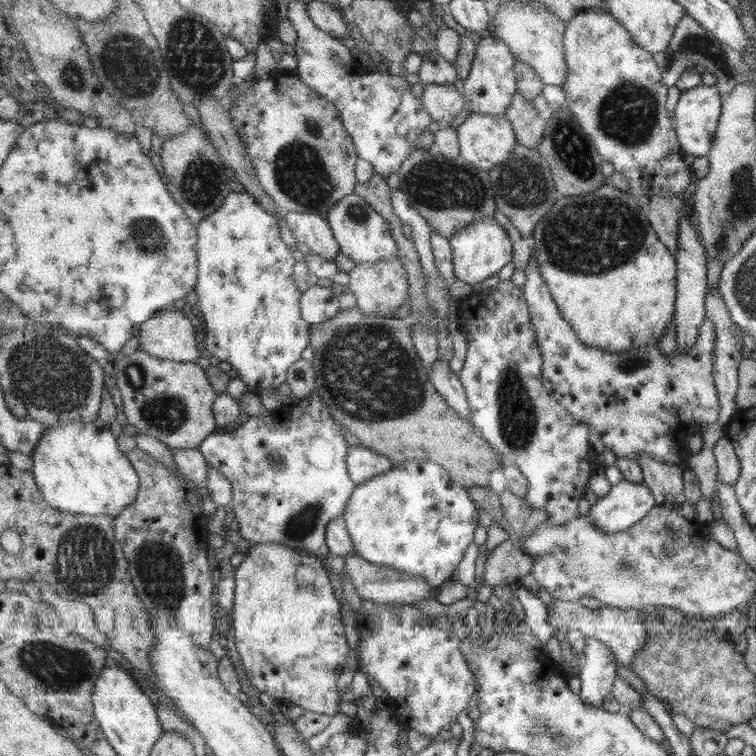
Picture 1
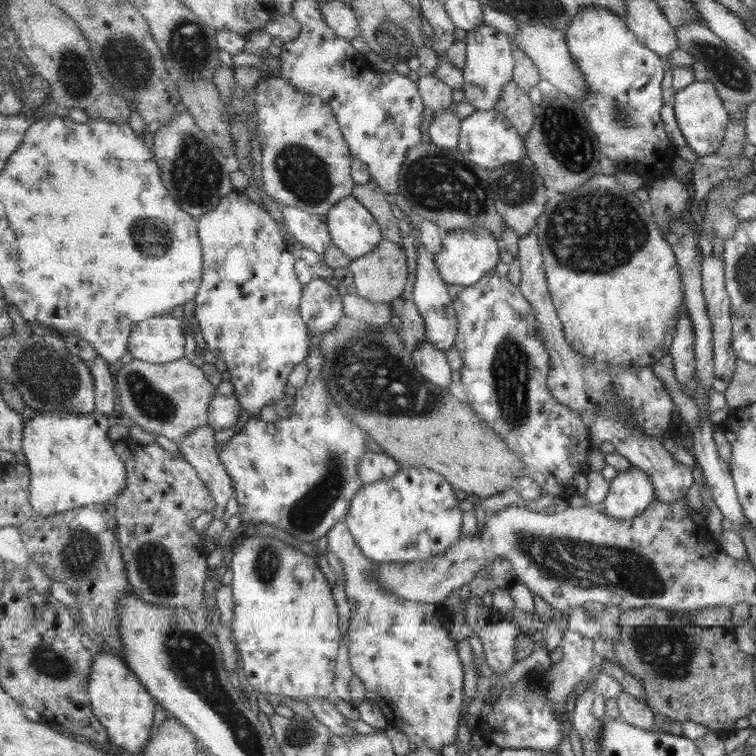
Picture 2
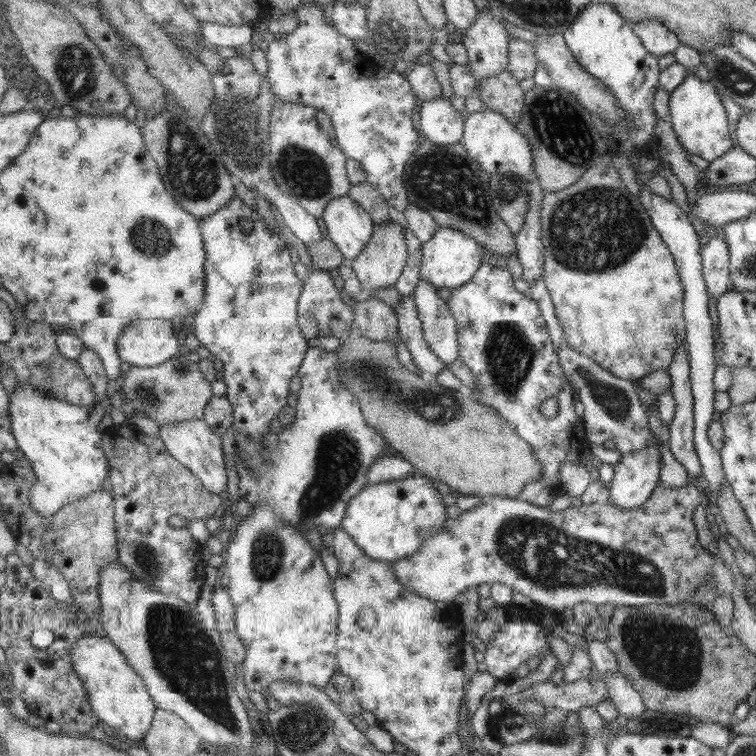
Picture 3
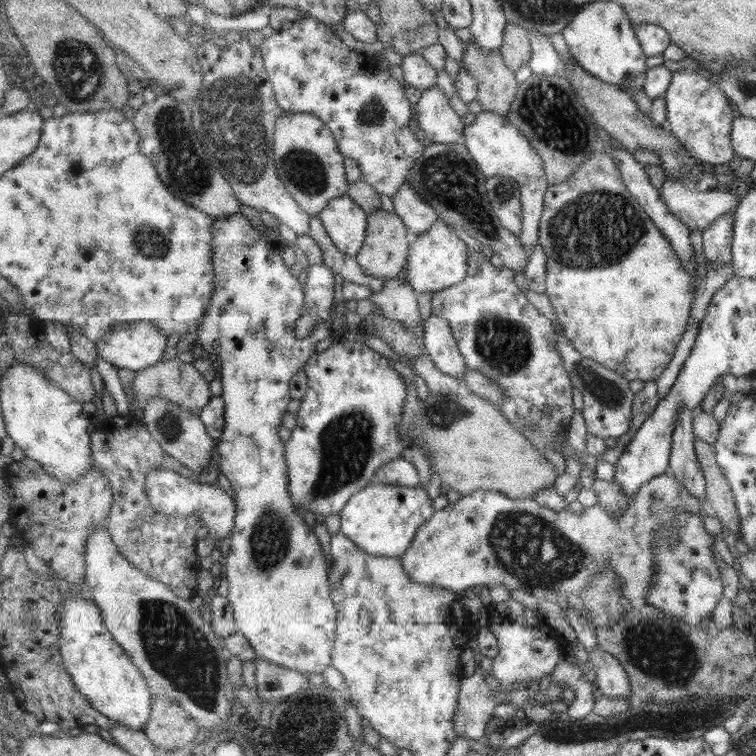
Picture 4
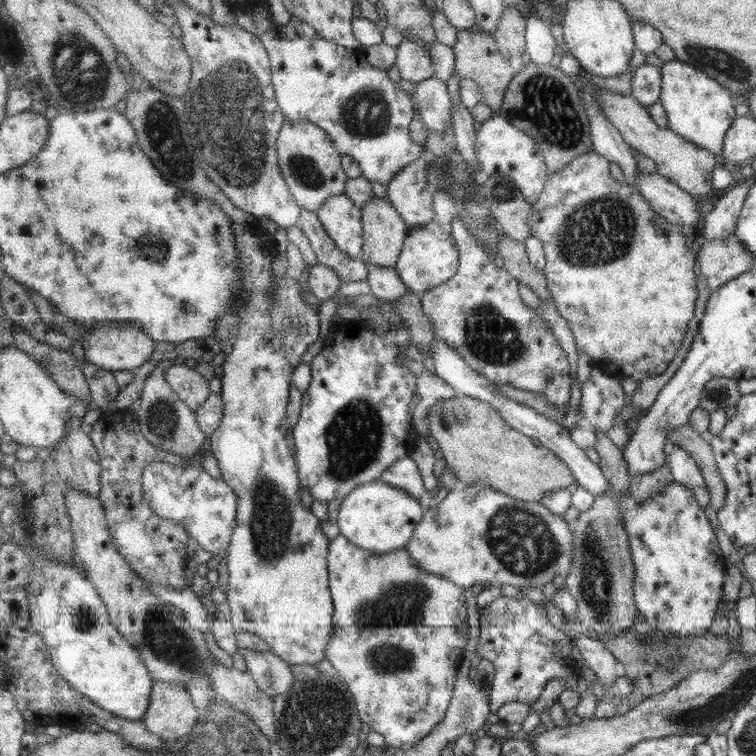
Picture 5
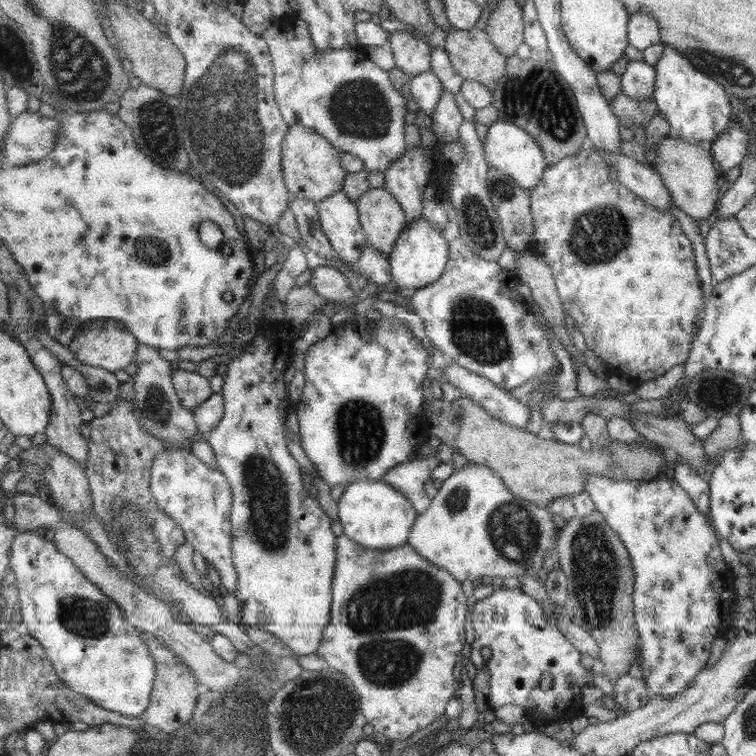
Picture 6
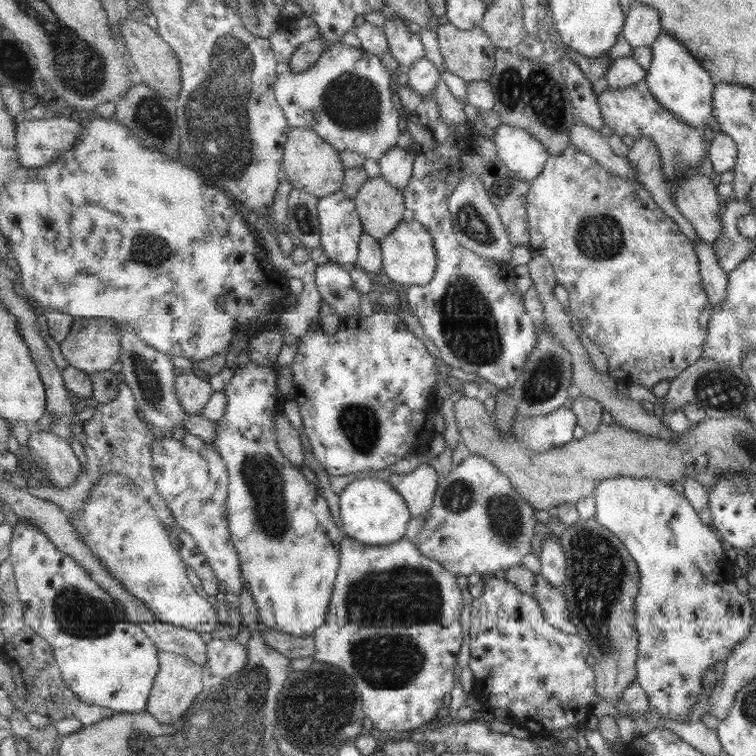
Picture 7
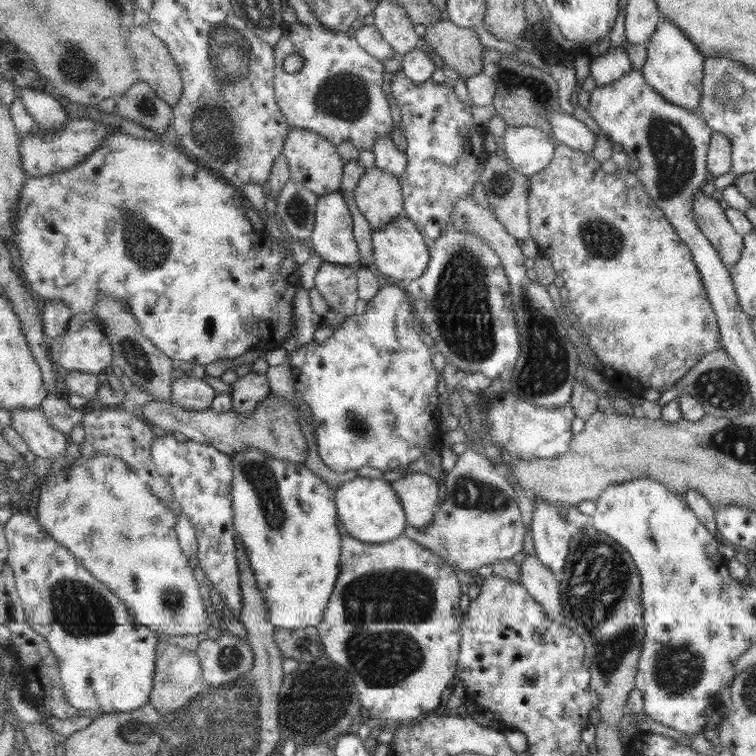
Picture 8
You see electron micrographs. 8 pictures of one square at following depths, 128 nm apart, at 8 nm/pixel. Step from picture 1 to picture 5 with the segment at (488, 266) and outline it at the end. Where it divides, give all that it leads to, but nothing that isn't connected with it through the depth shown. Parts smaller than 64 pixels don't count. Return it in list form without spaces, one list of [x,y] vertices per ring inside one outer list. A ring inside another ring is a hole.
[[[434,220],[425,226],[409,229],[396,269],[411,292],[424,294],[427,290],[451,280],[459,270],[461,258],[456,238],[451,233],[443,232],[441,224]]]

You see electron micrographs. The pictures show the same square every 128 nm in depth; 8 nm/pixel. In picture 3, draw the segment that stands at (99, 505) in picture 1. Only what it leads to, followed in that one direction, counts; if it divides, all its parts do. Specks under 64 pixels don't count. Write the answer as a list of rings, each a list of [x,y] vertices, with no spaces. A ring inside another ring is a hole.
[[[16,384],[11,394],[11,429],[18,448],[32,463],[36,477],[30,504],[41,516],[53,516],[64,507],[109,488],[112,474],[99,424],[106,409],[99,404],[77,406],[53,398],[29,384]]]

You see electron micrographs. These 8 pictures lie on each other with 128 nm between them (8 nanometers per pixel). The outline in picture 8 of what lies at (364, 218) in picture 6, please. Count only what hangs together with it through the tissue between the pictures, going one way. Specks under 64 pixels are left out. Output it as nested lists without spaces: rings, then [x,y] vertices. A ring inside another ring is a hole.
[[[373,166],[363,174],[354,198],[357,208],[369,220],[372,230],[381,230],[404,209],[402,183],[395,174]]]

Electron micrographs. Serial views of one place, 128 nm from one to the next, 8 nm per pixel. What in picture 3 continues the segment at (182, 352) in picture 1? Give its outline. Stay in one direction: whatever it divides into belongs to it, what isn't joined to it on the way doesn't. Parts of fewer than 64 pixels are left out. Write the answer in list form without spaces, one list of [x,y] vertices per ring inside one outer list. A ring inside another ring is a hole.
[[[142,319],[126,328],[117,349],[131,366],[157,366],[179,354],[179,337],[169,320]]]

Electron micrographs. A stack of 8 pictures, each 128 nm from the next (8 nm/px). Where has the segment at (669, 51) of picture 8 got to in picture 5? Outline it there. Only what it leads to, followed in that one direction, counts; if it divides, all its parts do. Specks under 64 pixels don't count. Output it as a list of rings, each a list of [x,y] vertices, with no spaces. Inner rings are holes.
[[[679,60],[663,62],[659,68],[659,76],[661,86],[658,100],[666,115],[665,127],[692,145],[707,150],[716,162],[722,162],[723,134],[736,118],[731,105],[731,94],[715,82],[715,79]]]

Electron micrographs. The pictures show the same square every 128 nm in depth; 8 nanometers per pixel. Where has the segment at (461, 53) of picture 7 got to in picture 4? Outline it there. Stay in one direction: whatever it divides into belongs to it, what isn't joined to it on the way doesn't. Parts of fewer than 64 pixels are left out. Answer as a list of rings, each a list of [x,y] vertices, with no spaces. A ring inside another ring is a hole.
[[[471,41],[467,46],[461,65],[477,79],[478,101],[485,111],[507,117],[519,90],[520,82],[515,78],[515,72],[506,65],[501,54],[483,51]]]

